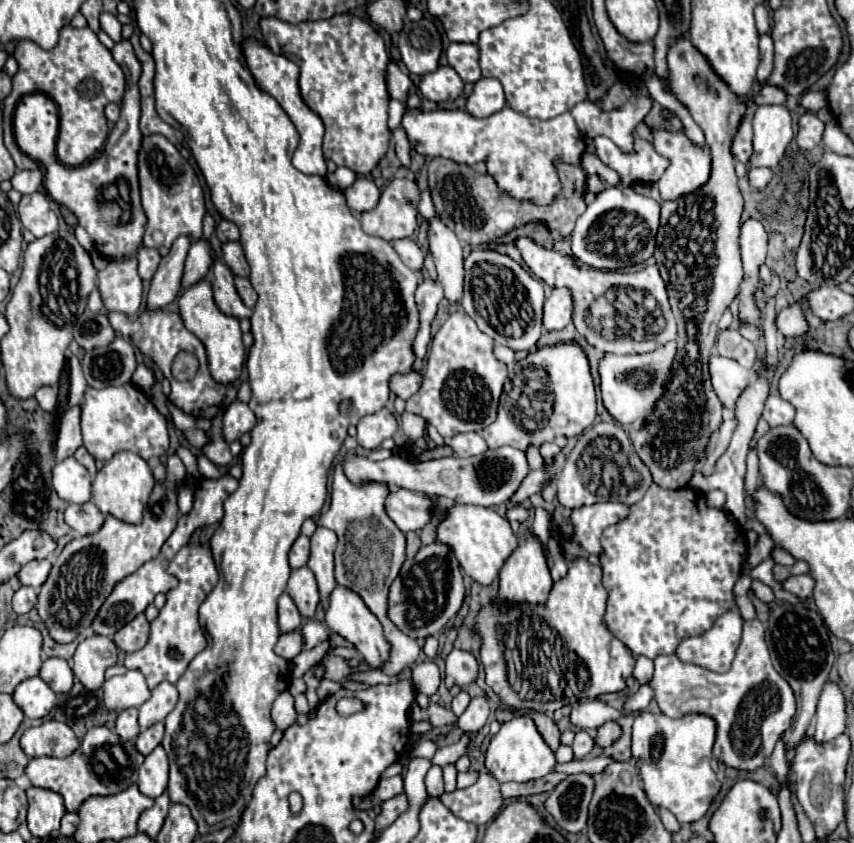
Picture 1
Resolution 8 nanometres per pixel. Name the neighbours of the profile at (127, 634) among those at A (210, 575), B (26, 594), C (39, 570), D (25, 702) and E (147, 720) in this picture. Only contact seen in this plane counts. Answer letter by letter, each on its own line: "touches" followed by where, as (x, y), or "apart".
A: touches (145, 643)
B: apart
C: apart
D: apart
E: apart

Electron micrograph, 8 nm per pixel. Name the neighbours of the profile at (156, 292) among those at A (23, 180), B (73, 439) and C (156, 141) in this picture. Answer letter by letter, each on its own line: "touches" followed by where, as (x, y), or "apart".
A: apart
B: apart
C: touches (179, 237)

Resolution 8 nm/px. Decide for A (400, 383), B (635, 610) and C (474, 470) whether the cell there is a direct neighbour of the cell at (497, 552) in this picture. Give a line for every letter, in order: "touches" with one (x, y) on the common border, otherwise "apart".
A: apart
B: apart
C: touches (476, 505)

